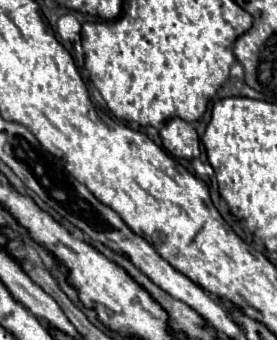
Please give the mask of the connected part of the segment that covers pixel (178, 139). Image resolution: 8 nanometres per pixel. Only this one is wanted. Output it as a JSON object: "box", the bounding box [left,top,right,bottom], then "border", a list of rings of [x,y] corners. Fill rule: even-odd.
{"box":[160,120,200,158],"border":[[[170,120],[160,130],[162,147],[174,158],[196,158],[200,154],[200,140],[192,124],[186,120]]]}

